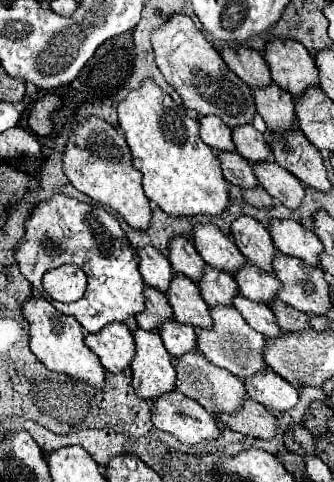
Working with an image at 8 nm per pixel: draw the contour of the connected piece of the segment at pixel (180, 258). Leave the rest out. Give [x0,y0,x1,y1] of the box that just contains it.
[168,238,206,282]

